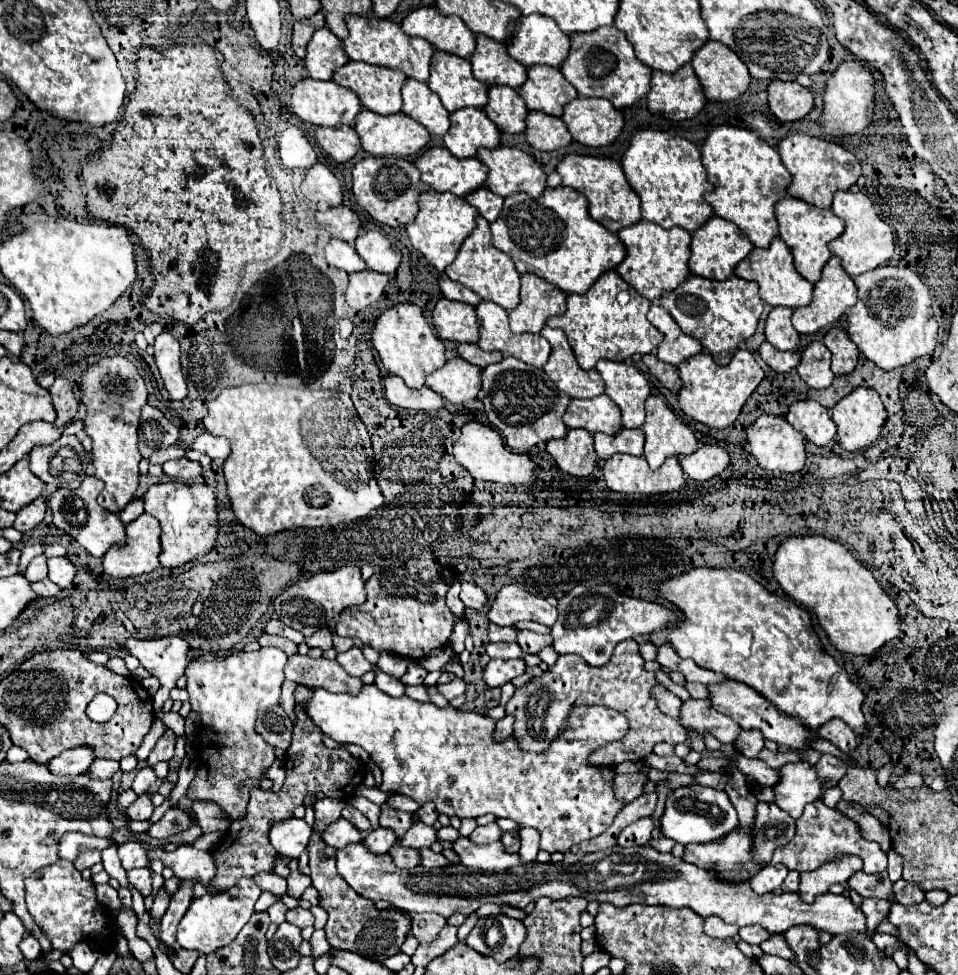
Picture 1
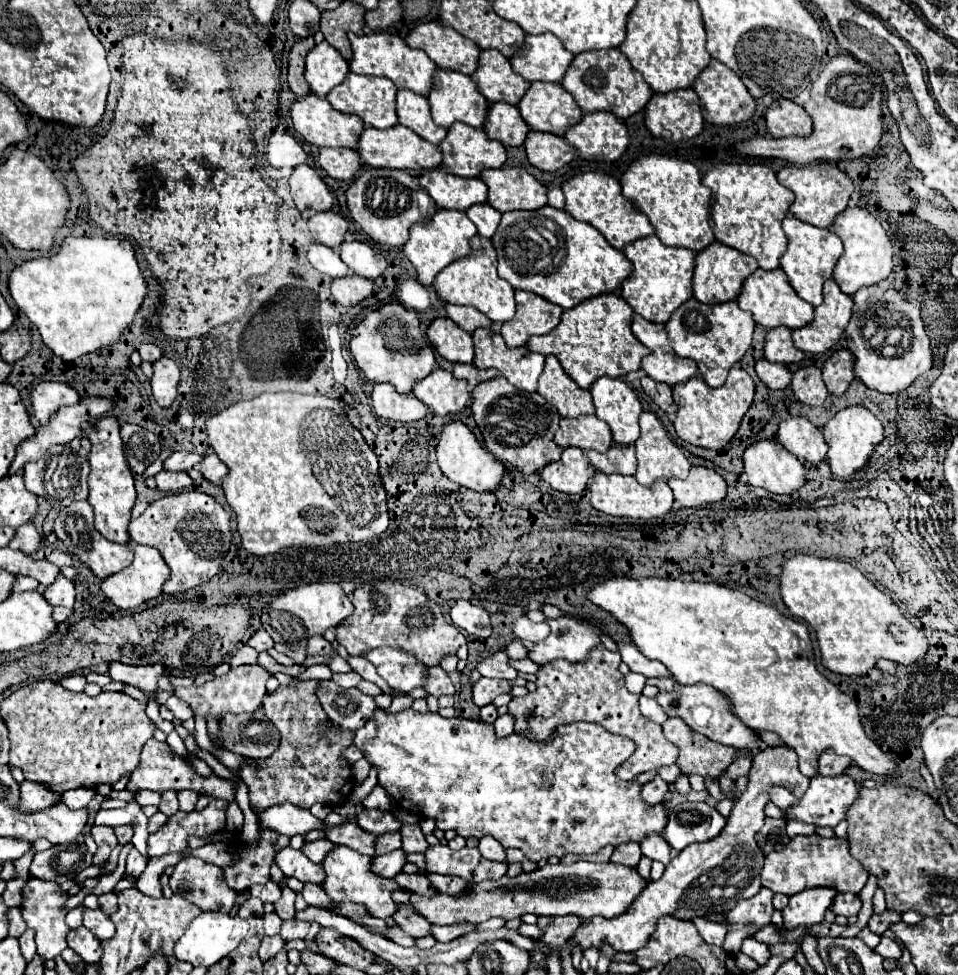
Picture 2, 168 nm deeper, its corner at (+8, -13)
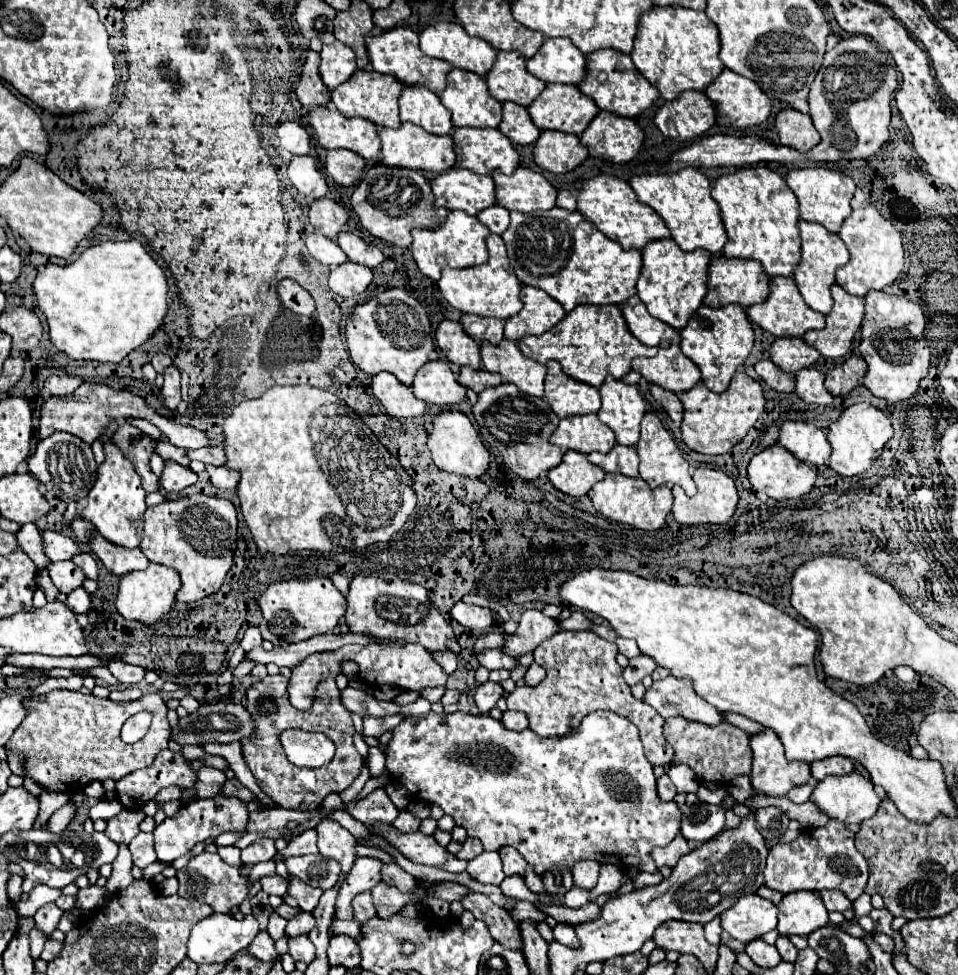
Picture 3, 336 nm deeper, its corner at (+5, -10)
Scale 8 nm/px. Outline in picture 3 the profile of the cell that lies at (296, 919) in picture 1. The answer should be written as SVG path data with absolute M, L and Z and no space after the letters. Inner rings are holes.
M298 913L294 915L288 925L286 925L286 935L288 937L298 937L298 935L308 935L314 927L314 917L312 913Z

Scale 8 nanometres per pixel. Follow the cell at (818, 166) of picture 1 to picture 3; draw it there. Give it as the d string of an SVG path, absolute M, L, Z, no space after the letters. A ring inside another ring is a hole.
M824 167L792 169L786 175L786 183L798 197L798 209L800 209L800 217L804 221L820 223L828 231L838 233L842 221L852 213L850 199L852 199L854 191L856 191L856 185L848 175L844 175L840 171L832 171L832 169L824 169Z

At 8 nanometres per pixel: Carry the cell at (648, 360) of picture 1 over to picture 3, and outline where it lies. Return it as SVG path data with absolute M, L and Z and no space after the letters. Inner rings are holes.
M650 385L650 393L652 393L652 397L666 409L666 413L672 417L672 421L682 421L682 403L680 403L680 399L678 399L678 395L676 393L672 393L672 391L666 391L666 389L662 389L662 387L658 387L658 385Z

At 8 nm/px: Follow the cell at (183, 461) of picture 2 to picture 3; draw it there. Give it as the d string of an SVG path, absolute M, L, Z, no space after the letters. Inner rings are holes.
M204 447L204 449L196 449L196 451L188 451L186 455L190 461L198 459L198 461L210 463L210 465L224 465L224 447Z

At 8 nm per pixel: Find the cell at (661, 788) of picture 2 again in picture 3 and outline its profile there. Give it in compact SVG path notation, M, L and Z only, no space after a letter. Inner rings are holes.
M664 773L656 783L658 783L658 797L660 797L662 801L672 801L674 795L676 795L676 787L672 785L670 777Z

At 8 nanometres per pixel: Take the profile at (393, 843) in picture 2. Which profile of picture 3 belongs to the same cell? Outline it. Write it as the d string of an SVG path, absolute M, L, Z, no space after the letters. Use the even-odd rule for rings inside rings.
M400 811L398 819L392 823L394 827L398 827L398 831L406 831L406 833L412 833L412 831L418 831L420 827L420 819L416 819L412 813L408 811Z

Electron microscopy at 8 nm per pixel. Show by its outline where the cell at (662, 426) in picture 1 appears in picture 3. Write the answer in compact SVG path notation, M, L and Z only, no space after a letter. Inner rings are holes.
M646 413L642 419L642 433L640 433L640 441L636 445L638 449L638 457L640 457L640 477L654 489L660 485L682 485L686 495L692 497L696 491L696 485L692 481L690 475L690 463L682 457L676 441L670 437L670 433L664 429L664 425L660 423L660 419L654 413Z

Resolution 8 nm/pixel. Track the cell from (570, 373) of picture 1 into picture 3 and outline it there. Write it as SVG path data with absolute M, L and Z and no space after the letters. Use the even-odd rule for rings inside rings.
M548 361L548 373L544 381L544 397L548 399L552 411L558 417L574 417L598 413L600 409L600 393L596 387L566 377L562 365L558 361Z

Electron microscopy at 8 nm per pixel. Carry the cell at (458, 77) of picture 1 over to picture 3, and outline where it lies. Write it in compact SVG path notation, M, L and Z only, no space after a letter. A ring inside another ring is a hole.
M452 69L448 73L448 85L440 93L440 101L452 113L454 127L498 127L502 119L502 103L488 93L484 77L464 69Z

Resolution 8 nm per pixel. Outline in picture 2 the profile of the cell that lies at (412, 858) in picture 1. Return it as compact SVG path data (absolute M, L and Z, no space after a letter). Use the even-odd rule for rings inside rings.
M401 872L401 874L395 876L395 882L399 886L403 886L405 890L421 894L421 896L435 896L437 894L437 890L433 888L433 884L423 874L403 874Z

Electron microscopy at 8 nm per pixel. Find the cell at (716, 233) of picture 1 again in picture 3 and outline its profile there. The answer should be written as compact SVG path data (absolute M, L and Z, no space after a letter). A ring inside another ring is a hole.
M714 255L708 267L708 293L704 297L704 305L722 307L728 303L738 303L742 307L750 307L754 303L762 303L768 297L768 275L762 271L762 263L752 259L726 259L724 255Z

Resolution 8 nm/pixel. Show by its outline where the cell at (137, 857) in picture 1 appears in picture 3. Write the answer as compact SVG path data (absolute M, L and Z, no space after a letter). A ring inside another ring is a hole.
M138 833L132 841L130 841L130 853L132 853L132 861L136 867L144 869L150 863L156 861L156 853L152 847L152 833Z

